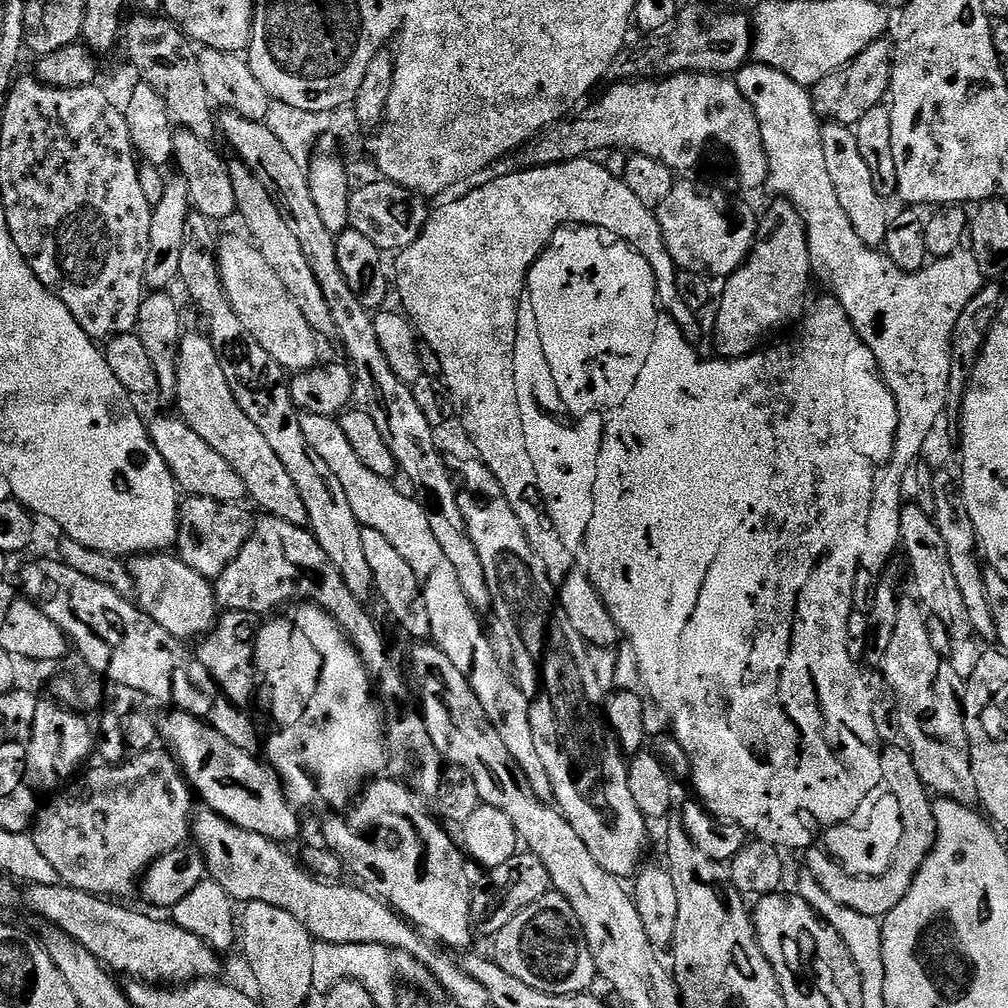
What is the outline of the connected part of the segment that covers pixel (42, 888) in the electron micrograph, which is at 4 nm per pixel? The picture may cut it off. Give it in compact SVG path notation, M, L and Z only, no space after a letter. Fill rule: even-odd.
M63 882L56 885L29 883L26 890L29 906L49 920L46 921L49 925L60 928L109 969L132 976L128 978L139 978L144 982L191 982L221 975L220 956L213 947L176 923L155 920L144 912L123 908L120 905L123 903L69 888Z

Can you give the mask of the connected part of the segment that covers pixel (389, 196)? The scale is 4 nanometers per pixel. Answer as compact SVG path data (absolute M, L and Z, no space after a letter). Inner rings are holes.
M383 178L351 191L349 227L361 232L383 253L403 251L413 244L422 233L430 215L421 197L408 196L407 191L396 183Z

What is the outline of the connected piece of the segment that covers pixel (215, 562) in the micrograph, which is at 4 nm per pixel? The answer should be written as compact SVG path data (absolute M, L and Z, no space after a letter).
M208 497L185 499L180 506L179 559L203 576L215 578L223 574L226 566L230 566L230 562L238 557L243 544L250 538L248 523L253 517L240 508L239 503L224 503Z

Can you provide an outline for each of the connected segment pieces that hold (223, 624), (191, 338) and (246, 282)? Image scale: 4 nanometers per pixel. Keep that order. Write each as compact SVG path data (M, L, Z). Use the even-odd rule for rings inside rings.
M228 610L217 619L214 630L199 641L198 657L202 666L209 671L223 695L237 707L247 709L252 695L258 688L258 669L256 666L257 617L250 612Z
M190 331L180 341L180 355L177 358L177 386L174 393L176 404L180 407L179 419L203 438L207 444L214 446L222 458L230 466L236 468L242 482L247 488L247 495L256 499L256 504L269 516L277 516L291 524L307 525L308 511L298 494L298 486L290 474L286 474L286 466L266 442L262 430L254 426L250 418L238 406L234 394L230 390L230 382L226 382L226 374L222 374L220 355L214 350L211 339L207 335L199 336Z
M244 234L219 237L215 254L216 264L220 267L220 281L228 301L242 320L242 326L246 326L246 330L250 330L250 334L262 342L266 354L270 354L270 358L274 358L292 374L317 367L321 359L320 348L316 345L318 336L295 305L286 284L270 268L270 263L266 262L256 244Z

